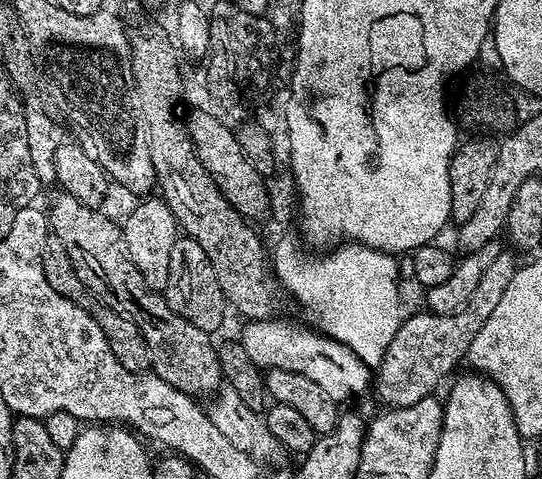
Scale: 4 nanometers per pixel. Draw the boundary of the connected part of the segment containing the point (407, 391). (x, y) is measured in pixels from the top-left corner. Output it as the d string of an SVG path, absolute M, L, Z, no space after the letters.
M506 251L499 252L497 259L484 271L484 276L480 278L480 283L474 291L472 297L468 299L464 306L452 314L437 315L429 311L423 311L412 317L407 316L393 336L392 343L388 345L381 367L376 371L376 389L378 385L378 395L391 408L402 408L404 406L414 406L428 396L431 396L440 381L448 376L459 361L465 358L467 350L470 349L473 339L476 339L477 332L484 327L490 315L500 303L501 296L508 289L508 284L512 283L512 275L516 268L514 262L515 254Z

